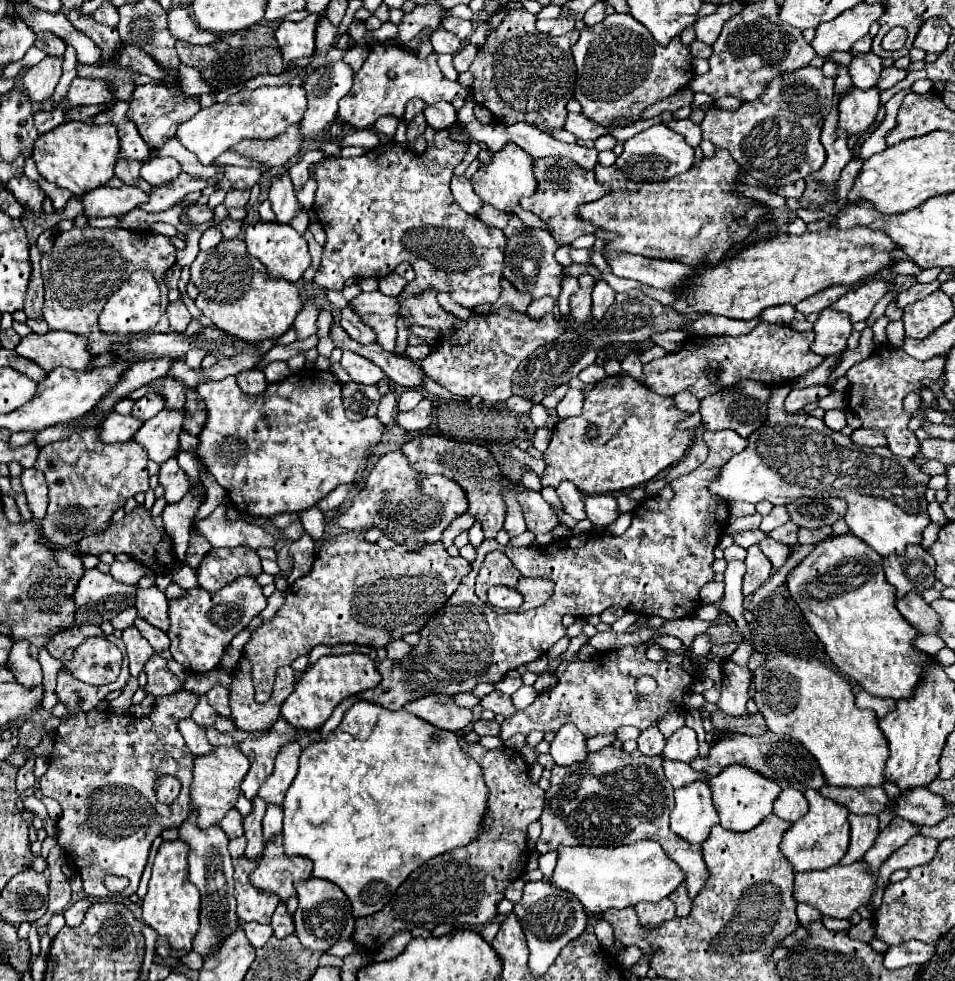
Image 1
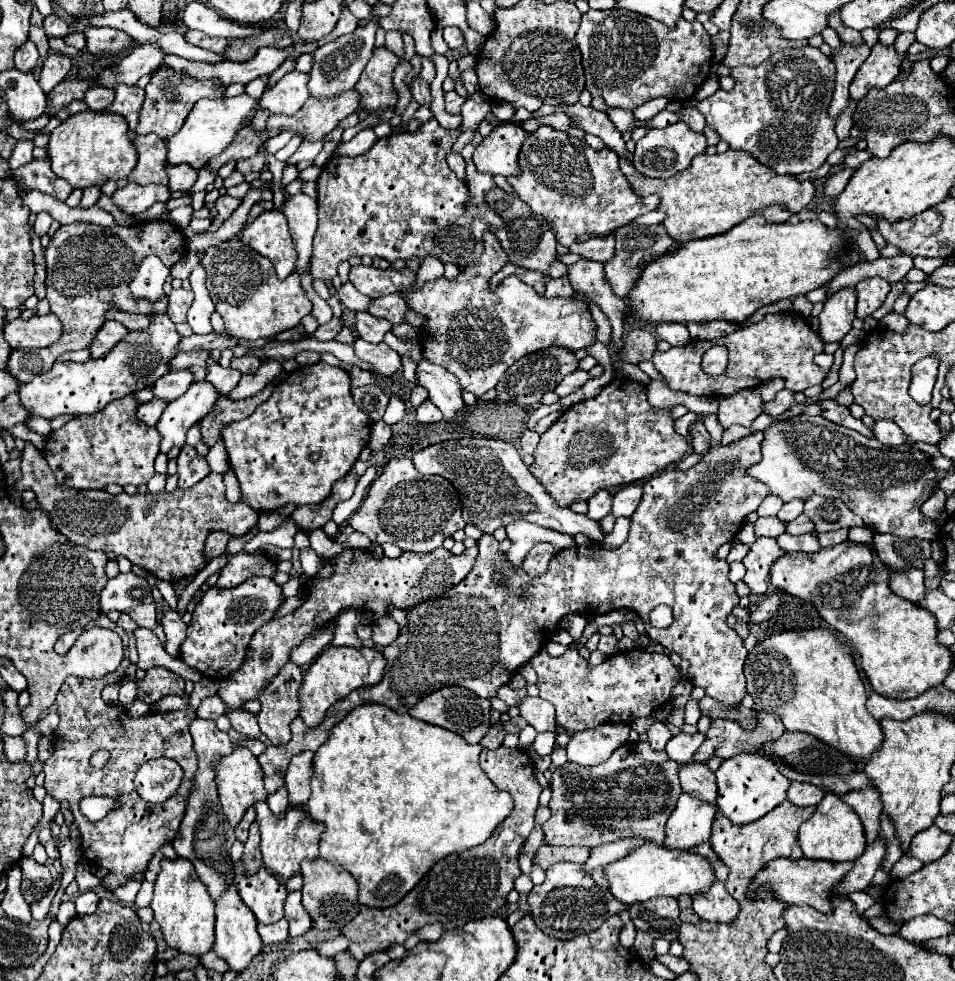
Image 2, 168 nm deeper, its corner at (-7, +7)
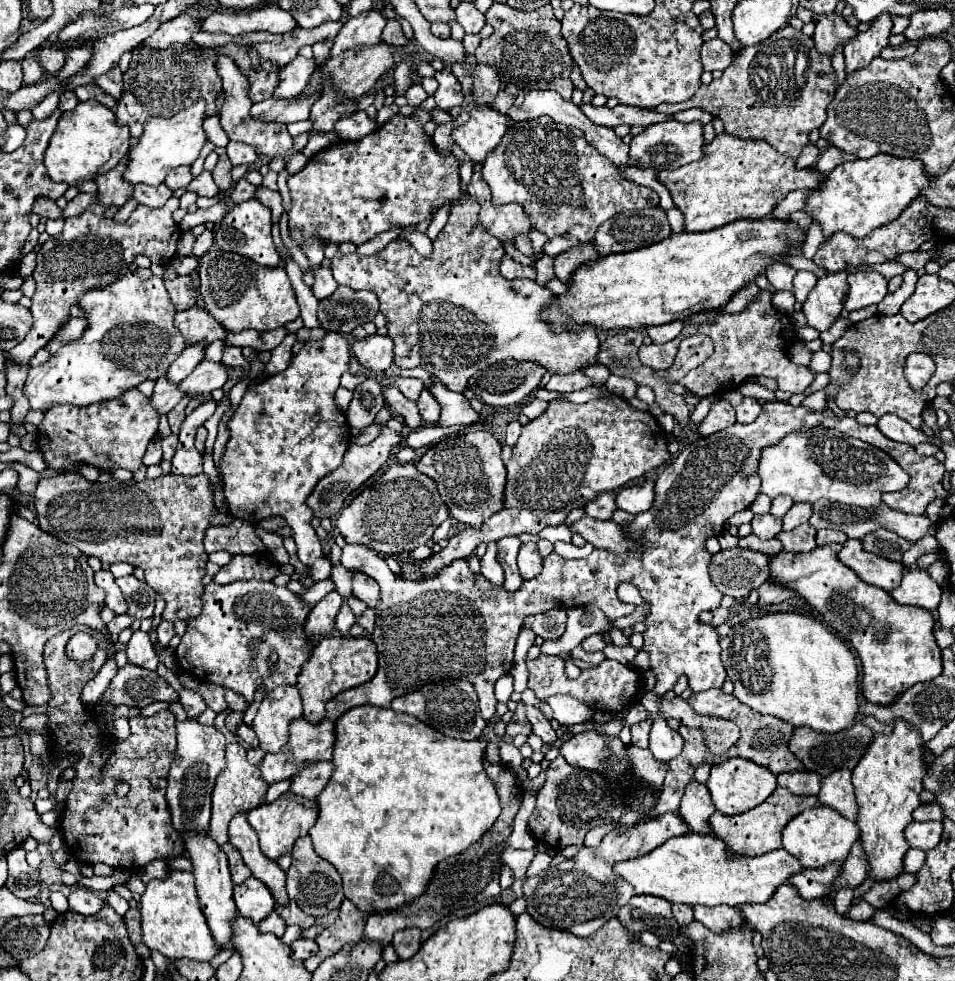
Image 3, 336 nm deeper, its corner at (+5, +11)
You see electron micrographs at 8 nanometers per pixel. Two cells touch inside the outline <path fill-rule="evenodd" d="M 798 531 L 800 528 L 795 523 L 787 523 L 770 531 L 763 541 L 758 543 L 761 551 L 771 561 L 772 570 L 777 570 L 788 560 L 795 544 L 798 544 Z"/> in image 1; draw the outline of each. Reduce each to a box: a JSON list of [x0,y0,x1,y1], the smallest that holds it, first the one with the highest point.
[[768,520,800,547],[758,536,793,570]]

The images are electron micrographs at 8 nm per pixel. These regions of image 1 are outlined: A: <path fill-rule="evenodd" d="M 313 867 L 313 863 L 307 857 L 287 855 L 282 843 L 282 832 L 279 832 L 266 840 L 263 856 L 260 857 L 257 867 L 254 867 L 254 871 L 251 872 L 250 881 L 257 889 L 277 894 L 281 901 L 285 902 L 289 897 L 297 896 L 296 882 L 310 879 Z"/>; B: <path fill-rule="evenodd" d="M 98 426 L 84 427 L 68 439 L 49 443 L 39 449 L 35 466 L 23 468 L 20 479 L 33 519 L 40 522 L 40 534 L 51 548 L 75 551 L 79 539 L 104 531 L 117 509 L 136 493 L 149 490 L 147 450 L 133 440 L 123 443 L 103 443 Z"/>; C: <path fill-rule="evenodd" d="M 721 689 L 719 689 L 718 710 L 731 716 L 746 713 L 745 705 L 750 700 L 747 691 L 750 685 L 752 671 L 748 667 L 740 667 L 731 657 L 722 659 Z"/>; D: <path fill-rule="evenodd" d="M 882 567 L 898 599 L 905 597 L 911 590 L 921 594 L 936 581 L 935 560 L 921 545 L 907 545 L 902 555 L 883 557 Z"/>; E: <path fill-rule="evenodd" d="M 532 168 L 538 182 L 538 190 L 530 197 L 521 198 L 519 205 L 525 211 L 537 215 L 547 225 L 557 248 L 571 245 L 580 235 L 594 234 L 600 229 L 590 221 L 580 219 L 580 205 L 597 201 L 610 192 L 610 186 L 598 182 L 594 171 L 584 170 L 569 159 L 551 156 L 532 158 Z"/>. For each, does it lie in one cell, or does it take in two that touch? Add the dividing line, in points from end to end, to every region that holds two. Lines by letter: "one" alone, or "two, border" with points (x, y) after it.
A: one
B: two, border (34, 467), (43, 473), (47, 487), (47, 506), (40, 522)
C: one
D: one
E: one

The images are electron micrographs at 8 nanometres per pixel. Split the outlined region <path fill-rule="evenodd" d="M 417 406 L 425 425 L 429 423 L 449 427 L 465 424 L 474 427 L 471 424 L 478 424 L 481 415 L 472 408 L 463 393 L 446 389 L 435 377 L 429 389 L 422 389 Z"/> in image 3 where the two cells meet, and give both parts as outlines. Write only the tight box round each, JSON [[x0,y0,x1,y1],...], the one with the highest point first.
[[429,377,480,427],[417,389,441,425]]

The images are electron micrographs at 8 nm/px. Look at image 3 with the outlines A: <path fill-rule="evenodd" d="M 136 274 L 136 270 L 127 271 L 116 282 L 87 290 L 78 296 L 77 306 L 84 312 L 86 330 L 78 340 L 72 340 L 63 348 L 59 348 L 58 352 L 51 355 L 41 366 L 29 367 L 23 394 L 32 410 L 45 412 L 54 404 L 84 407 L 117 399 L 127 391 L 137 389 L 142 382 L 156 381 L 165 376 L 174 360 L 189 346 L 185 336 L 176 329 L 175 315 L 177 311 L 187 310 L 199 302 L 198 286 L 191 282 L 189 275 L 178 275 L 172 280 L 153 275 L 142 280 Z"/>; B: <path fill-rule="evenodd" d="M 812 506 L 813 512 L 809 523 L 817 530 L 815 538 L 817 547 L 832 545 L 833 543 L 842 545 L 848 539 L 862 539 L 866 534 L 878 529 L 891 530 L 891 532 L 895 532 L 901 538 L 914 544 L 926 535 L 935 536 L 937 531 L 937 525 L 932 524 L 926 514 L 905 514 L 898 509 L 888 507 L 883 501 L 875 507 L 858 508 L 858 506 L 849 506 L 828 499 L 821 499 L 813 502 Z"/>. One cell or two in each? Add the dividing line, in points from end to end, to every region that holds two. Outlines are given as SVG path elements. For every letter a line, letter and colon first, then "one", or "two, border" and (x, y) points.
A: two, border (163, 279), (163, 286), (177, 310)
B: two, border (817, 531), (823, 528), (838, 529), (849, 538)

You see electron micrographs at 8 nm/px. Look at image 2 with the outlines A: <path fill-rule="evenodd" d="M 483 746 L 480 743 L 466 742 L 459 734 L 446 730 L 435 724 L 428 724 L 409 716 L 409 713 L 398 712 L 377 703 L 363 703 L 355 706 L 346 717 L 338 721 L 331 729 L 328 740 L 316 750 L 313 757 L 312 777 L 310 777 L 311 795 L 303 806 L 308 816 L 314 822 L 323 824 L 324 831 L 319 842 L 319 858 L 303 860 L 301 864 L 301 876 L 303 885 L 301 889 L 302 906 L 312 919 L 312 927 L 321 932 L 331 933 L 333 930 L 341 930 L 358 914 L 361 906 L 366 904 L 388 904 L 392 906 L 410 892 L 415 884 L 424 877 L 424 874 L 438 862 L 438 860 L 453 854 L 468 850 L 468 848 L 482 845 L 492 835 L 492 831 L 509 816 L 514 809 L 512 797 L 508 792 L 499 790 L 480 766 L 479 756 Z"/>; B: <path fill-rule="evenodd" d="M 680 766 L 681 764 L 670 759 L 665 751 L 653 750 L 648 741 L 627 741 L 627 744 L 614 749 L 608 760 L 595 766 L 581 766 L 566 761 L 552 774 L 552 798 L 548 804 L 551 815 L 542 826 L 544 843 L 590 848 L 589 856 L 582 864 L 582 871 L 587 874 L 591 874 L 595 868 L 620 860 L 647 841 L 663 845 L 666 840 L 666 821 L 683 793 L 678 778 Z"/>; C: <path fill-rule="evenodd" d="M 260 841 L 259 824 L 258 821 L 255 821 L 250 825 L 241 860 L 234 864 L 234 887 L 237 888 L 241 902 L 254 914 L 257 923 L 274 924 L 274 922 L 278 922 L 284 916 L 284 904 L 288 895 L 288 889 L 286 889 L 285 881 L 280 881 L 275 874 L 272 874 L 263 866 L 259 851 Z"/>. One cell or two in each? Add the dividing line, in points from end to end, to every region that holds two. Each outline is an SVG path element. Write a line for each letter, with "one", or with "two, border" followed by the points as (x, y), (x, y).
A: two, border (319, 857), (336, 862), (355, 879), (356, 900), (361, 905)
B: two, border (647, 840), (622, 838), (590, 848)
C: two, border (241, 860), (247, 872), (254, 872), (262, 866)

